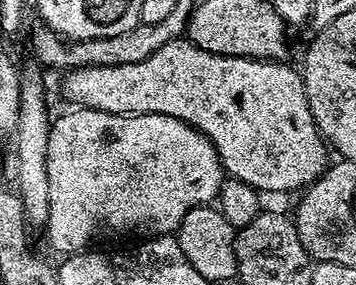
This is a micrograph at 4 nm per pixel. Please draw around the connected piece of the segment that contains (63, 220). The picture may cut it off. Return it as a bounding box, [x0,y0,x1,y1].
[47,109,227,256]

